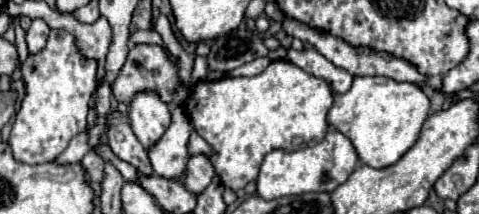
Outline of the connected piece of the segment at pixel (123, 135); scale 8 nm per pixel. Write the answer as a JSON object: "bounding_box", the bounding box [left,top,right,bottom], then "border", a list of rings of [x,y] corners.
{"bounding_box":[106,111,152,175],"border":[[[110,111],[108,121],[106,121],[106,135],[108,135],[108,145],[122,157],[124,161],[130,161],[132,165],[138,167],[138,173],[142,175],[152,175],[152,165],[148,161],[148,151],[144,145],[136,139],[130,127],[128,113],[120,111]]]}

